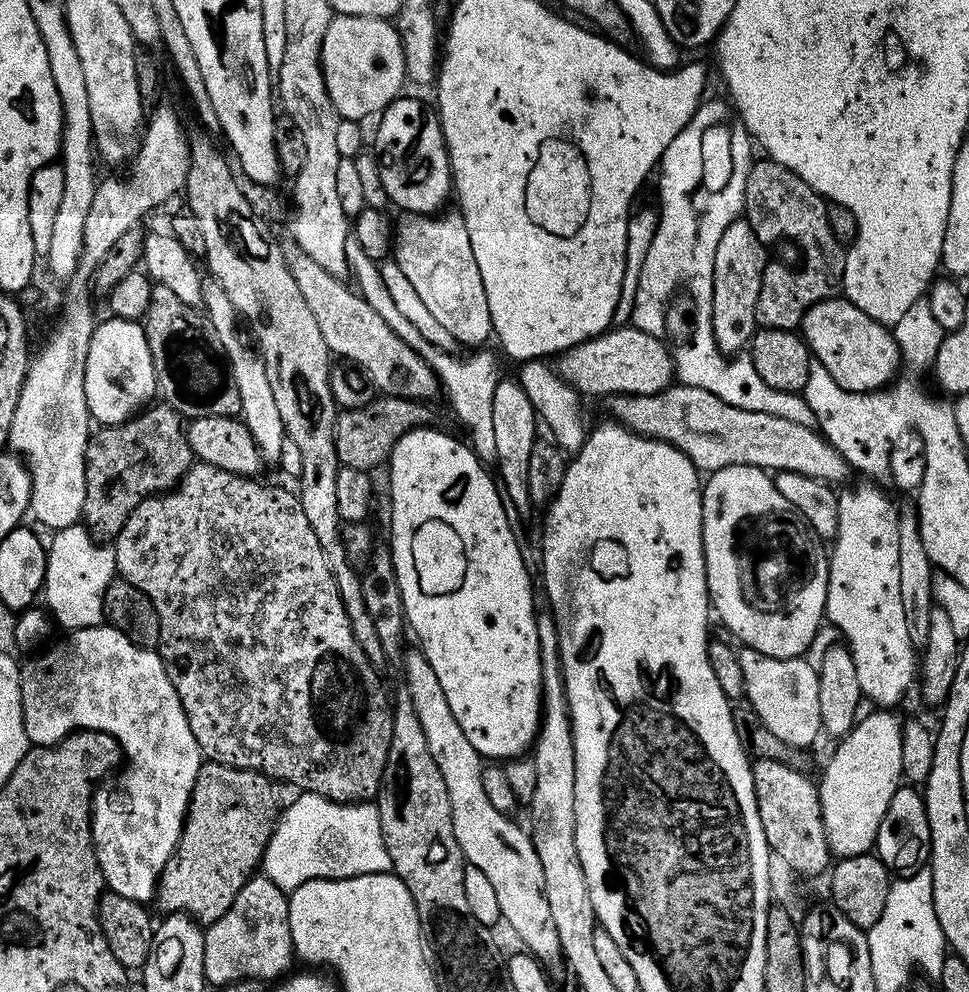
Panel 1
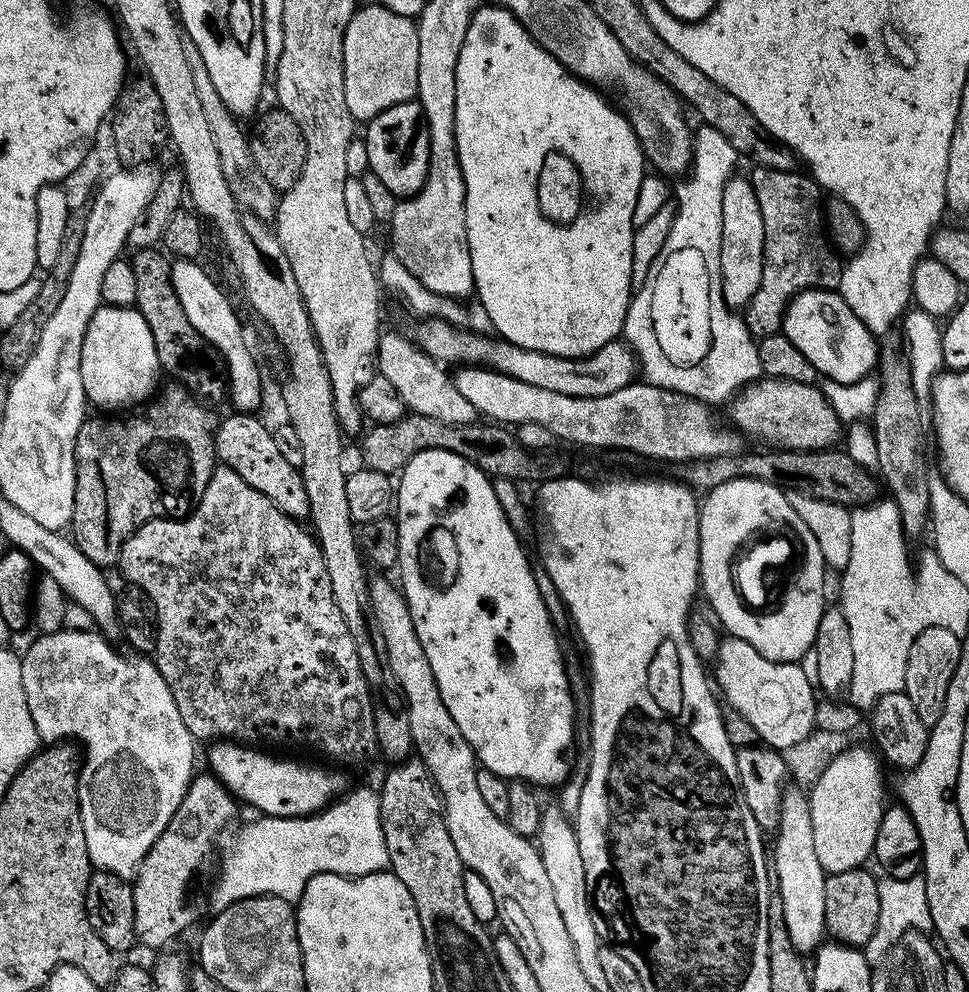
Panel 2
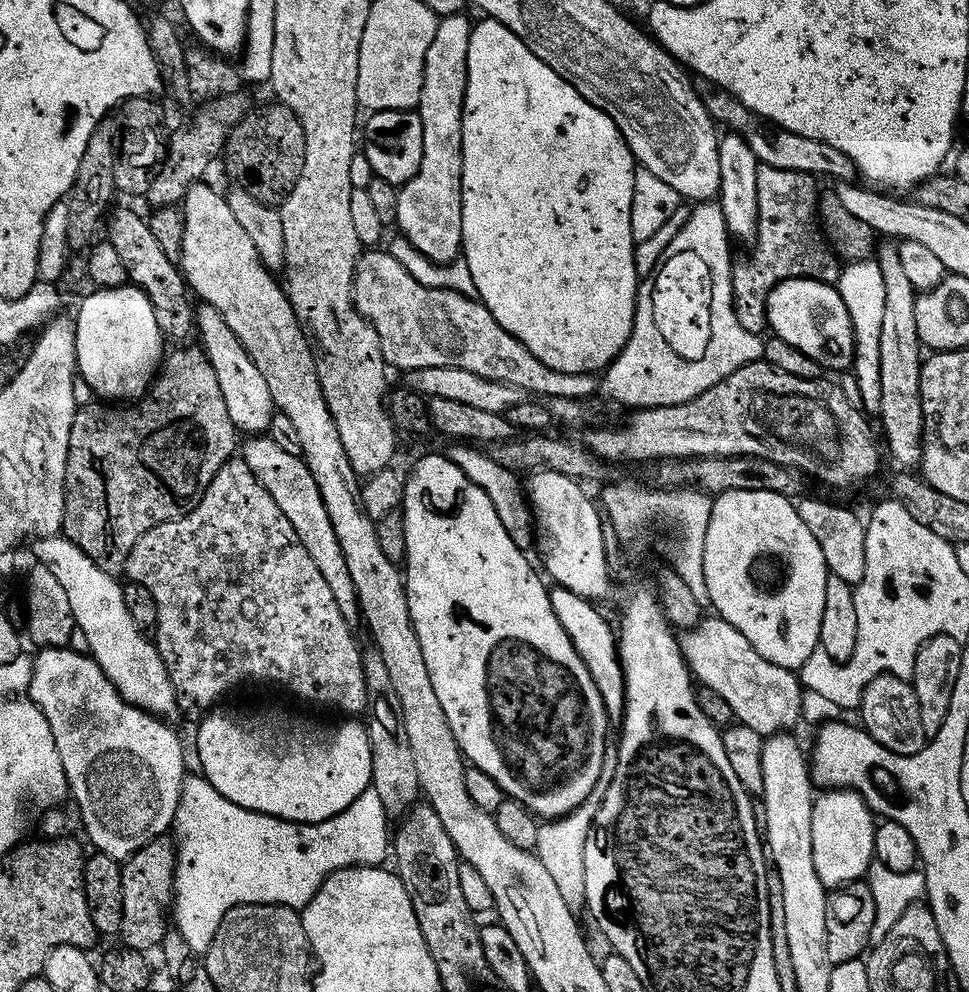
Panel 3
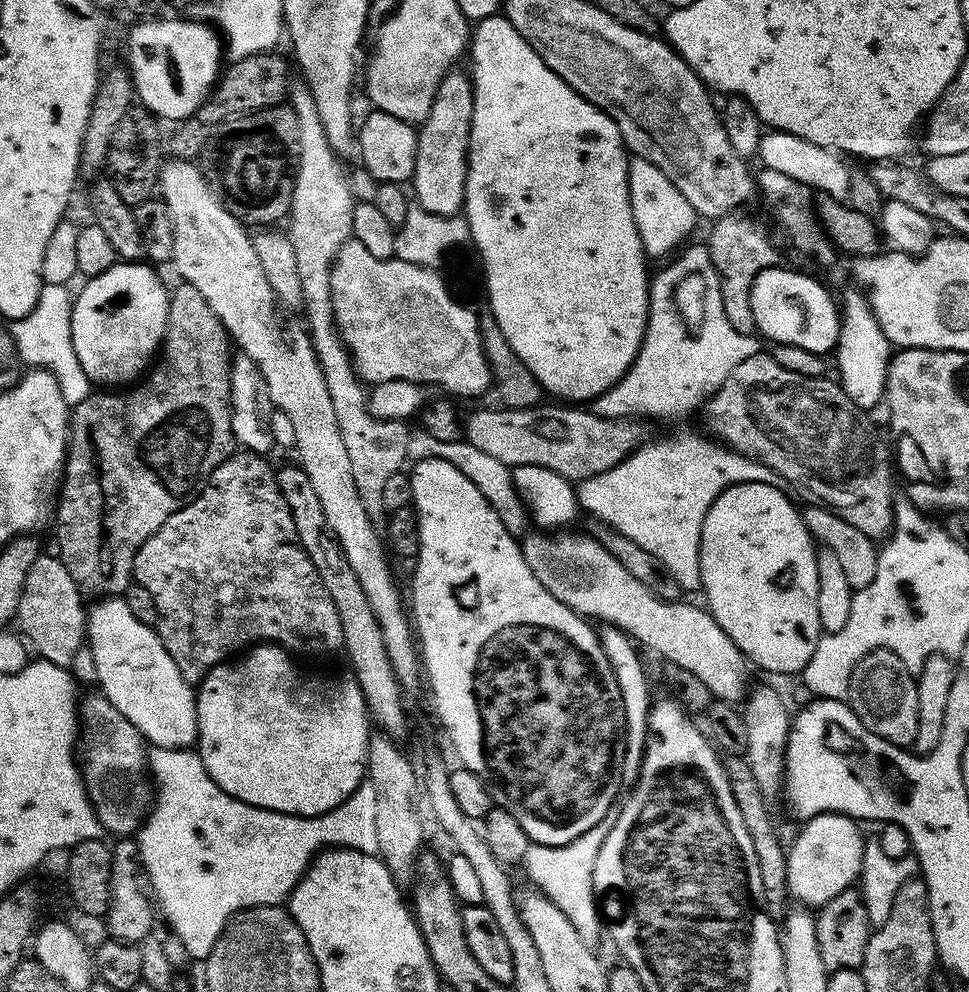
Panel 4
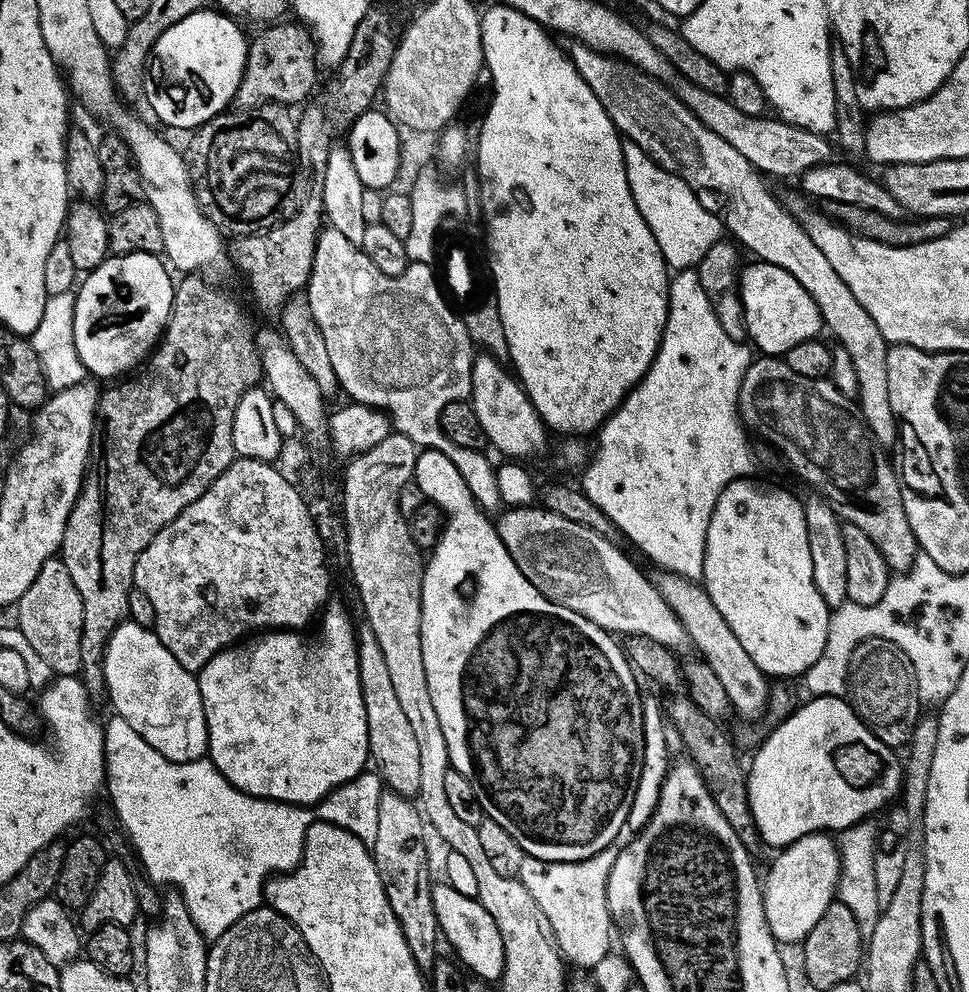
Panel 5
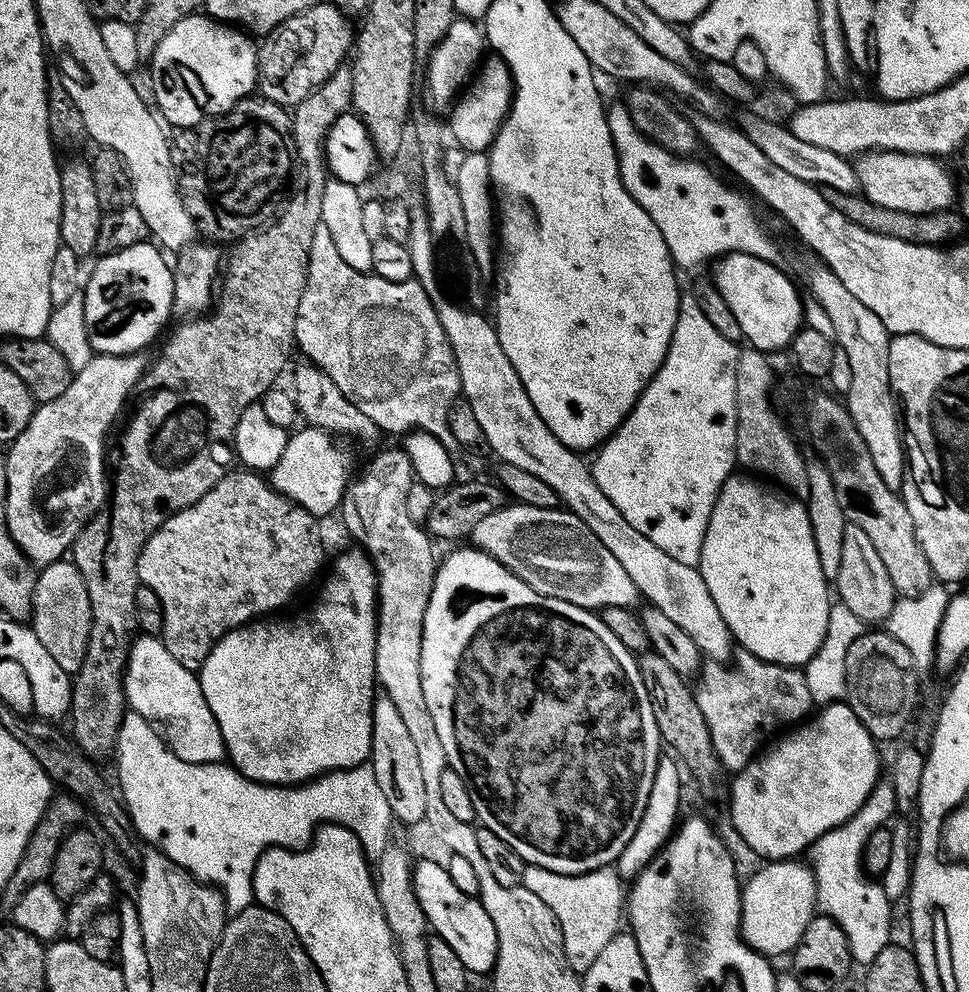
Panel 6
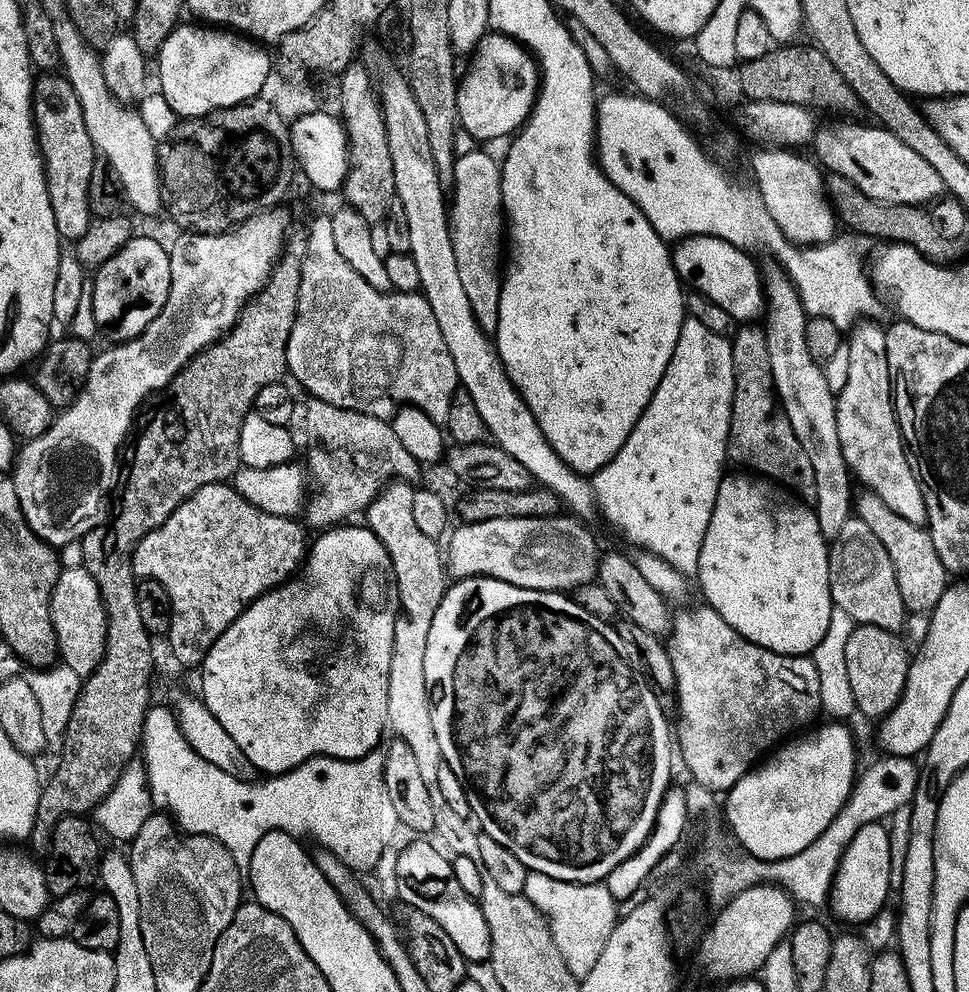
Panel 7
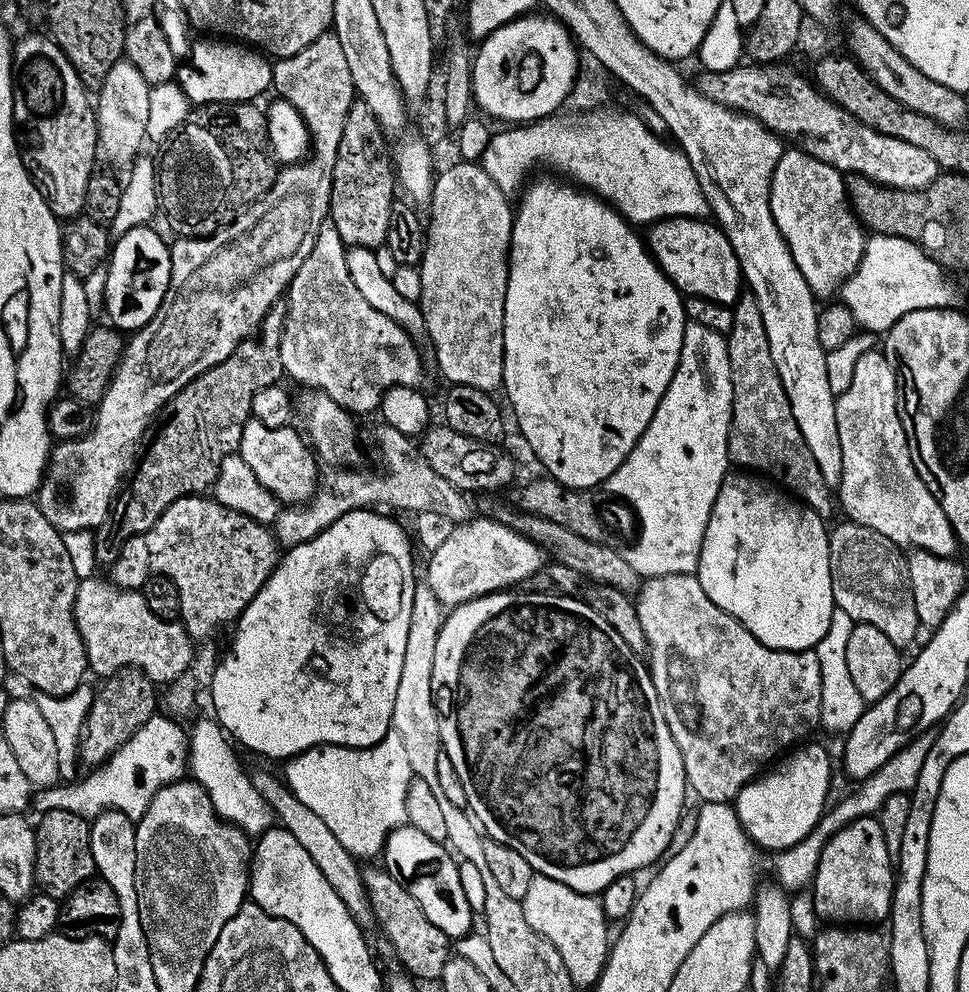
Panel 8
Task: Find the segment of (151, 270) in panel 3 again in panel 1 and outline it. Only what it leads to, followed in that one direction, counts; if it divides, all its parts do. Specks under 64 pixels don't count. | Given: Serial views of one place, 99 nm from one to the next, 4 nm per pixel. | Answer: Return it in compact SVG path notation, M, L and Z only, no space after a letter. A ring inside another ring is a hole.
M153 283L150 306L146 306L142 323L154 362L156 391L163 403L181 417L193 420L203 416L240 416L238 382L234 382L216 328L199 307L182 302L167 286Z

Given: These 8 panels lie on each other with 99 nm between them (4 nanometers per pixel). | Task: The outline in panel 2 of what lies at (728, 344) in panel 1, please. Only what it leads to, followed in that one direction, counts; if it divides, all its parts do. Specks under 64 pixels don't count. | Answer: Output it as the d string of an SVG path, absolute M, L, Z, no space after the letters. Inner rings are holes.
M733 174L722 192L722 250L720 251L720 273L722 274L722 298L733 310L747 308L754 290L762 282L764 265L764 223L760 196L754 190L747 175Z

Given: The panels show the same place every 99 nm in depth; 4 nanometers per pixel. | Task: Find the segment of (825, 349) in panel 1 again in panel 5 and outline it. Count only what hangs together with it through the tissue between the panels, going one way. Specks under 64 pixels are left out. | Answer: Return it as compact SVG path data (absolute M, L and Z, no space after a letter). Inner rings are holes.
M752 262L740 273L740 297L746 318L748 340L765 356L783 357L790 346L798 346L798 342L815 340L821 335L822 321L820 311L806 294L802 282L794 278L794 274L786 274L773 264Z

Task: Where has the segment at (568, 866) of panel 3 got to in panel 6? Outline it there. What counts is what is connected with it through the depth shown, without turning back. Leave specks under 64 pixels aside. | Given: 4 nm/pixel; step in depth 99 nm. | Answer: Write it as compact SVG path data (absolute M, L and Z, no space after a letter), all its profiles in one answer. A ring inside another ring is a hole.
M527 865L522 886L537 894L546 906L550 906L560 924L563 948L568 964L578 974L583 974L594 964L610 938L619 933L620 918L624 916L624 888L617 871L611 867L585 872L580 876L560 875L542 867Z

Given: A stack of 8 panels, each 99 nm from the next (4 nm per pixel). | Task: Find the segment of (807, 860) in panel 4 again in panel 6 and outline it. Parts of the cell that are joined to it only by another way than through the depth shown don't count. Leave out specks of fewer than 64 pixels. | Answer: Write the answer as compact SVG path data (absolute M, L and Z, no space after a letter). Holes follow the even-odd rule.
M796 858L787 860L774 860L765 863L765 868L760 868L752 877L745 879L742 884L740 895L740 930L744 941L755 952L761 952L763 956L777 958L787 957L798 946L802 938L802 930L811 922L816 907L816 875L812 873L807 863L799 864Z

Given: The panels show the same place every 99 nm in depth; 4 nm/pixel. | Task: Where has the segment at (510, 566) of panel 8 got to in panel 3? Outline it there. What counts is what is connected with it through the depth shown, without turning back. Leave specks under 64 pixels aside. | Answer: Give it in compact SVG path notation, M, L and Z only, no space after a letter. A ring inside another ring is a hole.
M708 614L696 628L679 637L680 653L688 663L688 671L703 687L722 694L739 723L750 726L759 736L795 729L800 717L802 685L797 673L783 668L758 654L742 634L721 616Z

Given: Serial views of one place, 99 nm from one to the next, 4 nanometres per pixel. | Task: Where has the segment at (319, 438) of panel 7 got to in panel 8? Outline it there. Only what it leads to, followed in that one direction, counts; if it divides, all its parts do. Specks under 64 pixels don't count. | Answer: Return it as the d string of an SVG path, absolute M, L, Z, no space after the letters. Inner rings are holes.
M381 423L379 427L376 432L376 444L380 447L384 473L375 476L372 472L347 472L349 469L344 466L328 470L332 472L325 471L317 483L315 494L305 504L285 507L272 521L270 527L281 549L287 550L302 542L310 542L310 538L322 534L322 530L338 522L342 514L350 514L359 508L405 508L410 514L434 511L454 522L467 521L473 515L472 508L468 505L469 497L450 486L450 482L442 478L442 474L437 474L409 437L386 423Z

